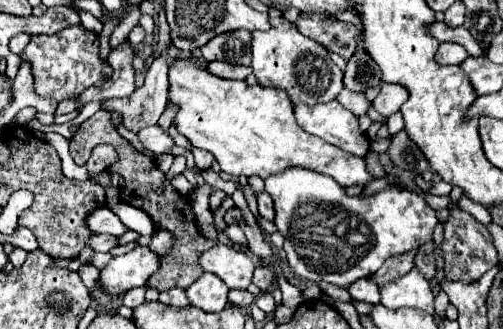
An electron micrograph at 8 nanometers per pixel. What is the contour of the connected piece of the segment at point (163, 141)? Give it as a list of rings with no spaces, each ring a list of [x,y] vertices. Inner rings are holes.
[[[148,126],[138,132],[140,142],[152,152],[152,154],[166,154],[170,148],[174,148],[172,138],[168,136],[168,132],[162,126]]]

